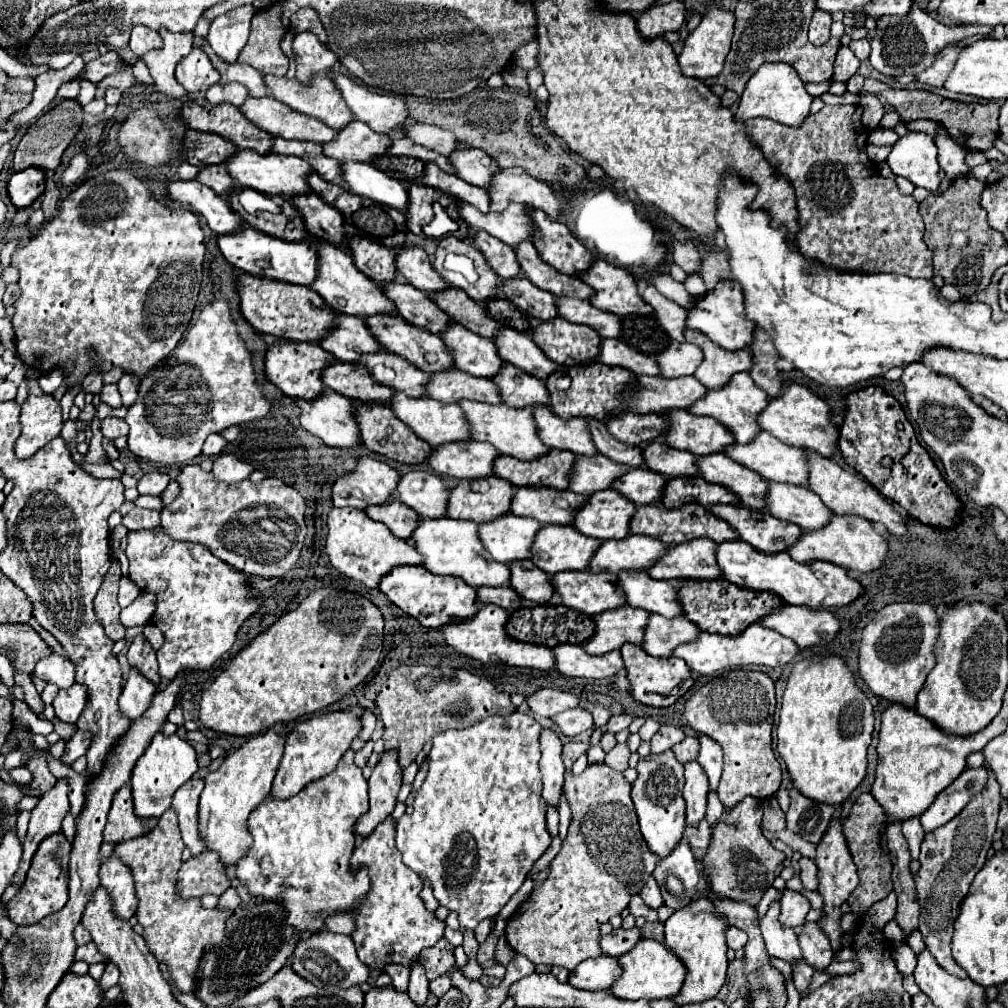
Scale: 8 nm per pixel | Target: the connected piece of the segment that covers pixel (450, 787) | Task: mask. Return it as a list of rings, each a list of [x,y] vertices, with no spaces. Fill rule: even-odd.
[[[515,711],[507,717],[483,719],[467,729],[447,729],[439,733],[433,739],[429,773],[417,791],[413,813],[403,815],[397,823],[395,839],[403,853],[403,863],[431,883],[439,905],[455,911],[465,929],[475,929],[481,919],[495,917],[523,885],[533,863],[551,845],[537,765],[539,731],[541,725],[531,715]]]

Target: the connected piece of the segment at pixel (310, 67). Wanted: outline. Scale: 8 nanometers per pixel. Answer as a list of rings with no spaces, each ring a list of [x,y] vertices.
[[[293,31],[293,53],[297,63],[297,79],[301,83],[309,83],[313,73],[327,71],[337,61],[337,55],[311,31]]]

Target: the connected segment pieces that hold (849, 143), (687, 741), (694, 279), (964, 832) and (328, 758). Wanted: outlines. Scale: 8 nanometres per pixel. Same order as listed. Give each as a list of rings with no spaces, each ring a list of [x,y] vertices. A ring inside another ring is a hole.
[[[825,105],[819,113],[809,115],[803,125],[799,127],[787,127],[783,123],[777,123],[773,119],[765,119],[765,117],[755,117],[755,119],[747,119],[745,127],[747,127],[747,135],[751,139],[753,145],[757,145],[765,159],[771,163],[771,167],[775,171],[779,171],[781,175],[785,175],[793,189],[795,189],[795,197],[797,197],[797,211],[799,211],[799,231],[795,235],[795,243],[799,247],[799,251],[803,251],[803,255],[811,257],[811,259],[819,259],[821,263],[827,263],[829,267],[837,267],[837,269],[849,269],[849,271],[863,271],[863,273],[899,273],[899,275],[907,275],[907,277],[925,277],[931,279],[933,277],[933,267],[931,267],[931,251],[927,249],[925,241],[923,241],[923,219],[919,215],[919,203],[911,197],[911,195],[901,195],[895,181],[881,177],[879,169],[875,169],[875,165],[869,161],[867,153],[865,153],[865,145],[867,145],[867,137],[869,131],[863,127],[861,123],[863,117],[863,109],[861,105]]]
[[[687,735],[681,743],[677,743],[673,747],[673,753],[677,755],[677,759],[681,763],[687,763],[691,759],[697,759],[697,751],[699,751],[699,739],[697,737],[691,737],[691,735]]]
[[[689,273],[687,279],[683,281],[683,285],[685,285],[685,289],[687,289],[693,297],[699,297],[699,295],[703,295],[703,293],[707,291],[707,287],[703,285],[703,281],[699,279],[697,273]]]
[[[989,771],[989,783],[987,787],[971,799],[971,803],[955,815],[949,823],[943,827],[937,827],[935,831],[927,833],[921,843],[921,869],[915,875],[919,905],[921,905],[921,917],[919,917],[919,931],[923,933],[927,949],[931,949],[937,963],[951,975],[957,975],[961,979],[967,979],[967,971],[963,971],[951,955],[951,937],[955,931],[955,919],[961,909],[961,901],[969,893],[969,885],[973,877],[979,873],[979,869],[987,861],[987,851],[993,843],[995,833],[995,819],[999,813],[999,783]]]
[[[331,711],[297,723],[285,741],[285,753],[273,783],[271,797],[287,799],[299,793],[307,783],[331,773],[343,753],[349,749],[351,741],[359,735],[361,727],[361,715],[355,715],[353,711]]]

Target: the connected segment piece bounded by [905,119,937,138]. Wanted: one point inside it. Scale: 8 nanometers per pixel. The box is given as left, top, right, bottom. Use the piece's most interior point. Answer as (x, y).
(928, 126)

